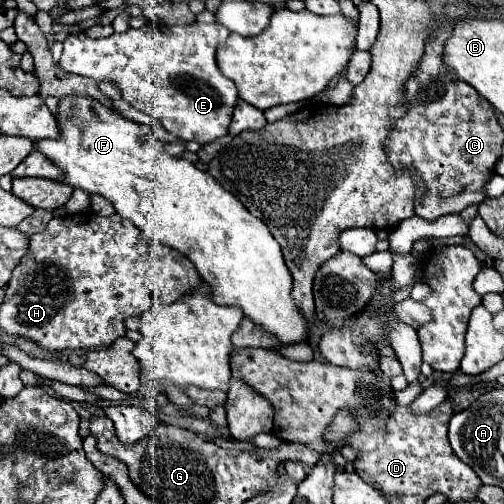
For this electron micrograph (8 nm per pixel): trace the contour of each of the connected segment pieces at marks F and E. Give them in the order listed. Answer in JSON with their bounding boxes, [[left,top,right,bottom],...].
[[36,98,310,344],[58,22,238,146]]

